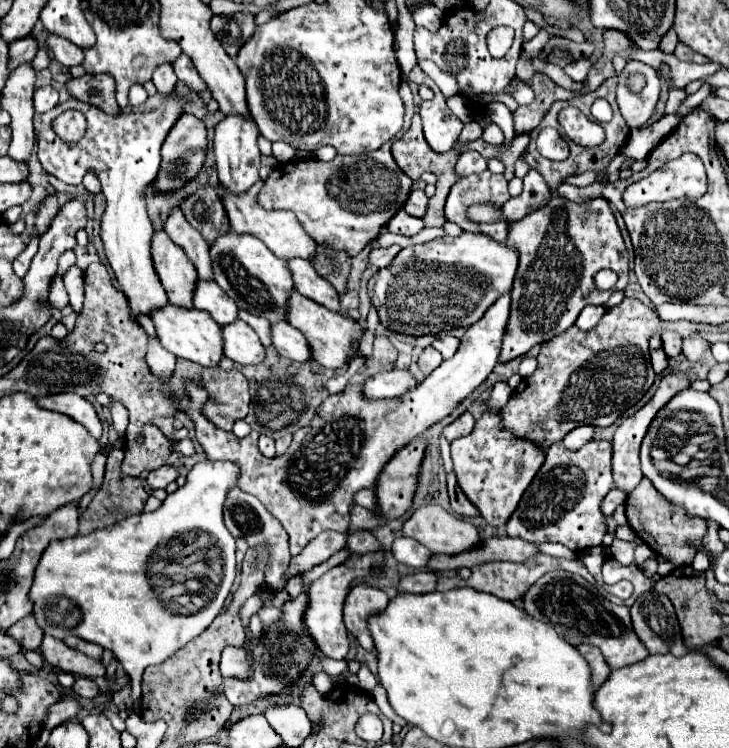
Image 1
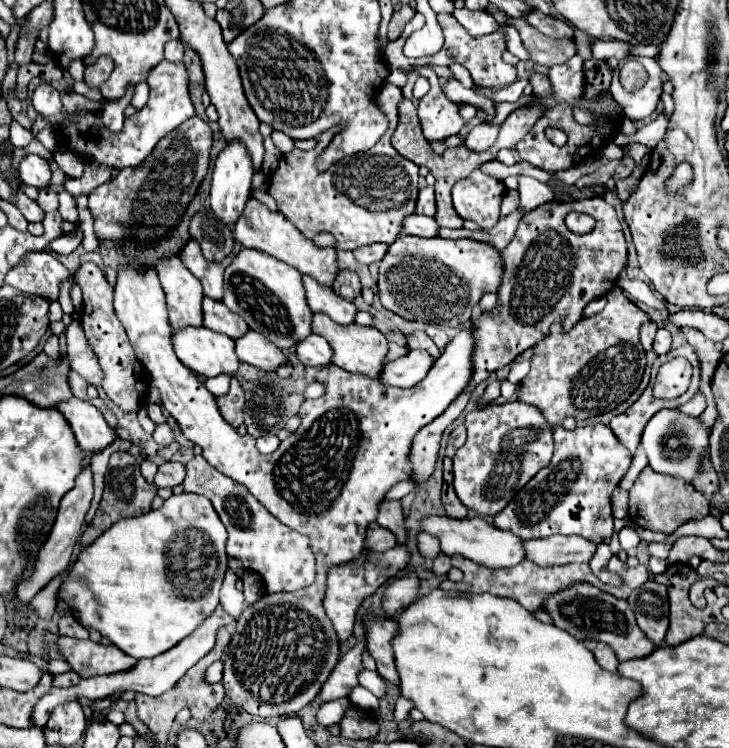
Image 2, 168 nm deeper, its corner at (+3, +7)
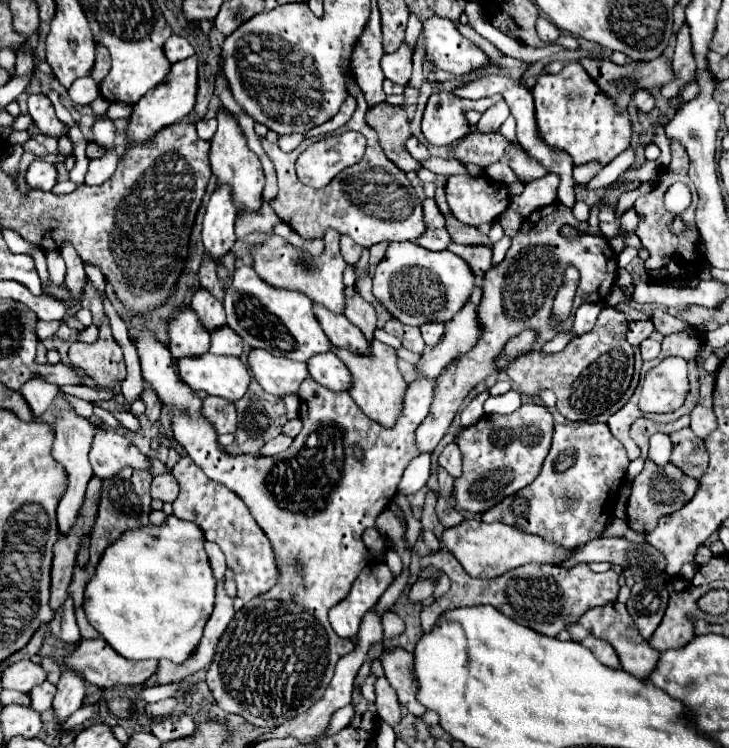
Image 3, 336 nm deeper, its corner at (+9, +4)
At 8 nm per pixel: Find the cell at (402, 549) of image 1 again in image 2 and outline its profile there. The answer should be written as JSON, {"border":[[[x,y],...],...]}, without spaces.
{"border":[[[421,532],[421,534],[417,534],[417,550],[419,550],[419,554],[423,556],[423,558],[435,558],[441,550],[439,550],[439,542],[433,538],[433,536],[429,536],[429,534],[425,534],[425,532]]]}

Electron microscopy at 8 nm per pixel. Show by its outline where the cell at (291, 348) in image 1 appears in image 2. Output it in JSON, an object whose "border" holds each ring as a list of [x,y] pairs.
{"border":[[[309,334],[295,344],[295,354],[303,366],[325,366],[331,364],[331,346],[319,334]]]}

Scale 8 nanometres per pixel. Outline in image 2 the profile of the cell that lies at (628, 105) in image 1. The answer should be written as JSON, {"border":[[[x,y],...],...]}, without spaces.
{"border":[[[639,56],[637,60],[645,66],[645,70],[649,74],[647,84],[641,90],[637,90],[637,92],[623,90],[617,74],[613,74],[613,98],[621,106],[623,114],[629,116],[631,120],[641,120],[641,118],[651,116],[655,112],[659,96],[663,92],[663,78],[661,78],[663,70],[659,68],[659,64],[653,58],[643,58],[643,56]]]}

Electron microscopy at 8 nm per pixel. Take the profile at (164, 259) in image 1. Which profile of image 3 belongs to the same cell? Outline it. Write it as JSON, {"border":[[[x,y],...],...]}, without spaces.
{"border":[[[191,307],[181,309],[177,319],[169,321],[169,335],[169,349],[175,359],[201,357],[211,347],[211,337],[203,329],[203,325],[199,325],[199,319],[195,317],[195,311]]]}

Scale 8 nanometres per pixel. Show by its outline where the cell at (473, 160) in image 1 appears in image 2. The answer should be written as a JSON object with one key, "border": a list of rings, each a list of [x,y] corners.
{"border":[[[477,124],[471,132],[469,132],[469,136],[465,138],[465,146],[469,148],[469,150],[473,150],[473,152],[485,152],[487,148],[491,148],[493,146],[493,142],[495,142],[495,138],[497,138],[497,128],[493,128],[493,126],[489,126],[489,124]]]}

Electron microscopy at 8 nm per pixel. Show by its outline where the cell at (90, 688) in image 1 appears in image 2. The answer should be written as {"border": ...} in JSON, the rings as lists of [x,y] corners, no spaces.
{"border":[[[69,670],[69,672],[65,672],[65,674],[57,674],[57,676],[53,678],[53,682],[55,682],[57,688],[67,688],[67,686],[75,686],[77,682],[81,682],[81,676],[75,674],[73,670]]]}

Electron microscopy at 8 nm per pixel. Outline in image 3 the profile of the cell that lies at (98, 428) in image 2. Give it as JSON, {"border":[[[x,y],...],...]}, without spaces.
{"border":[[[99,429],[95,435],[95,445],[91,447],[91,465],[93,473],[101,479],[111,479],[125,467],[141,471],[151,469],[149,457],[143,455],[127,437],[105,429]]]}

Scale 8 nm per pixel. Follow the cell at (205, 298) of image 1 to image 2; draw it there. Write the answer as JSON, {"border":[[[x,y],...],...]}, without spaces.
{"border":[[[203,298],[203,324],[209,326],[211,330],[217,330],[221,334],[227,334],[229,338],[239,338],[247,330],[247,322],[239,316],[233,314],[223,300],[213,300],[213,298]]]}

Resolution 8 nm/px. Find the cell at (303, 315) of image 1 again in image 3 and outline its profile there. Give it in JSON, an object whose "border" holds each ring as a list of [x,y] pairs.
{"border":[[[379,341],[371,343],[371,357],[355,357],[353,353],[343,353],[343,349],[335,347],[331,351],[339,355],[339,359],[349,367],[353,375],[355,389],[351,389],[351,397],[355,399],[359,409],[367,413],[367,417],[373,419],[375,423],[383,425],[385,429],[391,429],[403,409],[403,397],[407,391],[407,383],[397,367],[397,351]]]}

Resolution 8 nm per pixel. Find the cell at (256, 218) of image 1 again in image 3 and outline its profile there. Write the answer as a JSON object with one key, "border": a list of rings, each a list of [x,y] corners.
{"border":[[[327,231],[325,237],[325,249],[319,257],[311,257],[307,253],[303,253],[301,249],[293,247],[291,243],[287,243],[285,239],[271,235],[267,239],[267,243],[263,245],[255,245],[253,247],[253,259],[255,259],[255,273],[271,287],[277,289],[291,289],[291,291],[299,291],[305,293],[313,303],[319,303],[323,307],[327,307],[333,313],[343,313],[345,311],[345,285],[343,285],[343,273],[347,263],[343,261],[341,253],[339,253],[339,233]]]}

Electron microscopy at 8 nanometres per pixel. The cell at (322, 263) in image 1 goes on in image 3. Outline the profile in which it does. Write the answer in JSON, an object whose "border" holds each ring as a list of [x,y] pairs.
{"border":[[[347,287],[347,313],[345,317],[361,329],[361,333],[367,337],[367,341],[373,341],[373,333],[377,329],[377,315],[371,303],[363,301],[363,297],[357,293],[355,287]]]}

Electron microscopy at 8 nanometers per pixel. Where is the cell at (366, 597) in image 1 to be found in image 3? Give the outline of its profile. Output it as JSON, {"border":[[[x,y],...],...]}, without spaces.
{"border":[[[393,649],[385,651],[381,655],[381,663],[385,669],[385,677],[391,683],[391,687],[399,695],[399,703],[413,713],[415,717],[423,717],[427,711],[419,699],[417,699],[417,681],[415,681],[415,669],[413,669],[413,655],[403,651],[403,649]]]}

